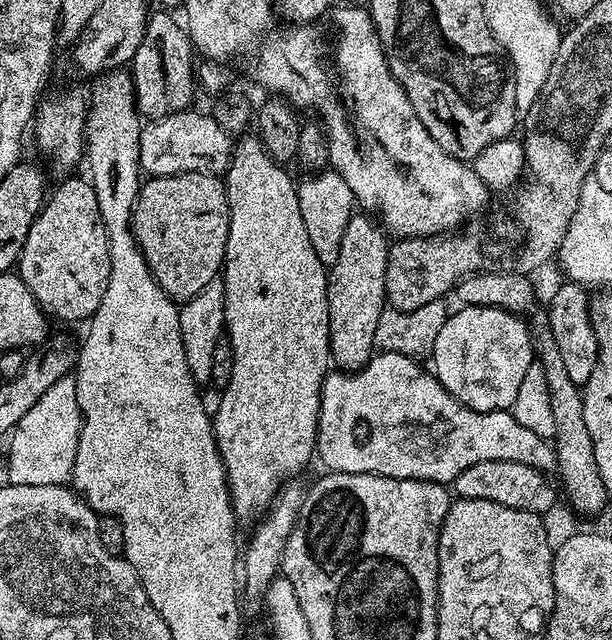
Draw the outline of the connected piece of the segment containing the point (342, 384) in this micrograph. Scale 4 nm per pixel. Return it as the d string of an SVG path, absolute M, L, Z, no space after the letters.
M377 352L366 364L355 371L332 371L324 378L322 383L322 395L320 396L320 418L318 419L318 431L316 432L315 456L325 466L325 470L334 473L369 473L370 475L382 475L394 479L414 479L415 481L438 481L441 483L455 482L466 467L472 467L474 463L486 463L487 461L509 461L510 463L526 463L526 467L534 467L541 471L552 471L556 468L556 447L549 438L542 435L534 435L534 431L522 427L518 419L507 409L498 411L474 411L466 407L427 368L423 369L419 360L398 355L397 353Z

